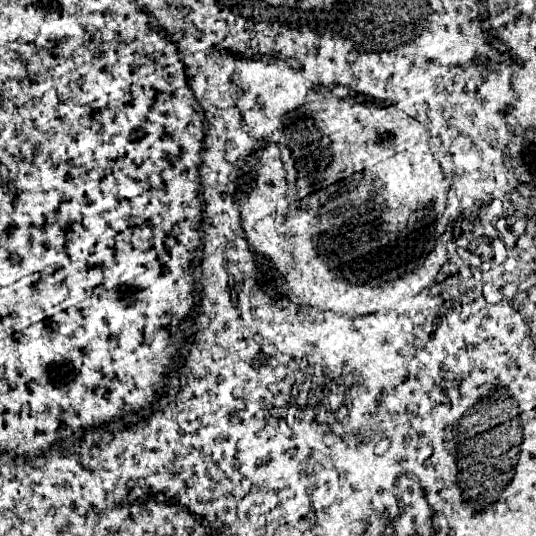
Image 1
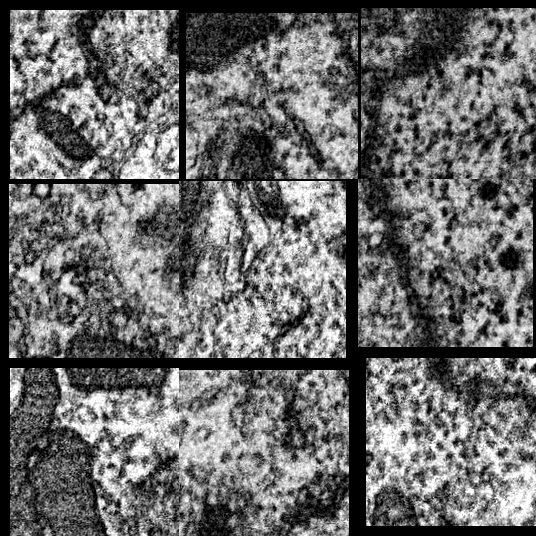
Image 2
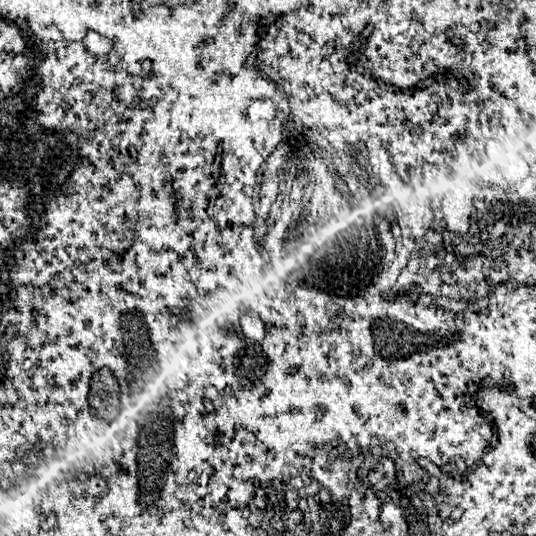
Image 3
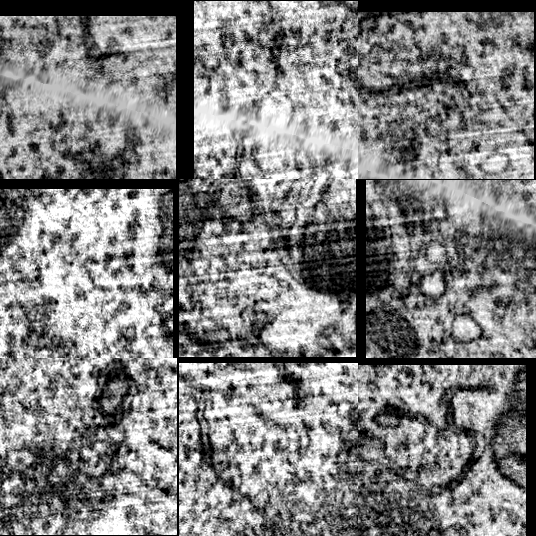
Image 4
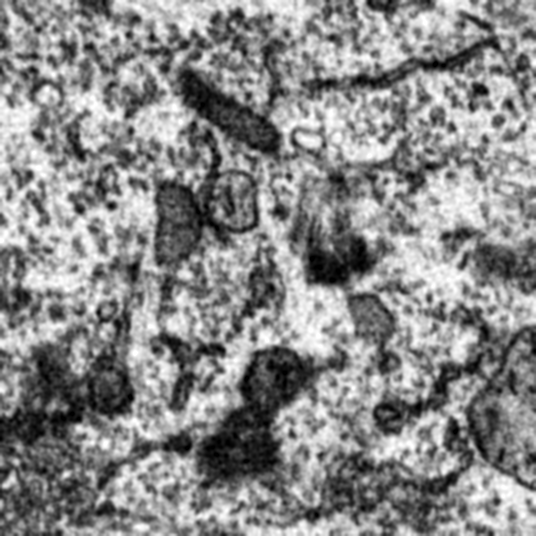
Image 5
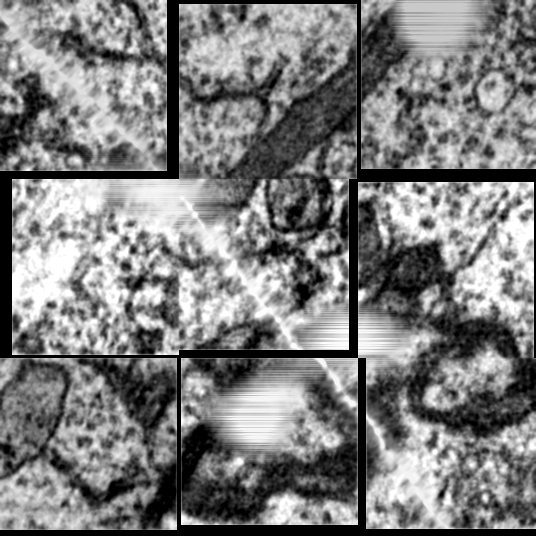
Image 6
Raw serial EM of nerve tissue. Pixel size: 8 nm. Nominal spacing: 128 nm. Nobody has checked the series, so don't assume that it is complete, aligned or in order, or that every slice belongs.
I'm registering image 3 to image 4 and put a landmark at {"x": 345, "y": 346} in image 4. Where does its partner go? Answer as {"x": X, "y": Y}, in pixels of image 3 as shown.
{"x": 346, "y": 341}

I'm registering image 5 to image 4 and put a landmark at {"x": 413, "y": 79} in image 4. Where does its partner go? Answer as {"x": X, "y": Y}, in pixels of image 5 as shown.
{"x": 422, "y": 70}

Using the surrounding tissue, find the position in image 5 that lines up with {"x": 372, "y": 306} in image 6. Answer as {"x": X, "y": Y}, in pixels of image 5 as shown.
{"x": 165, "y": 299}

